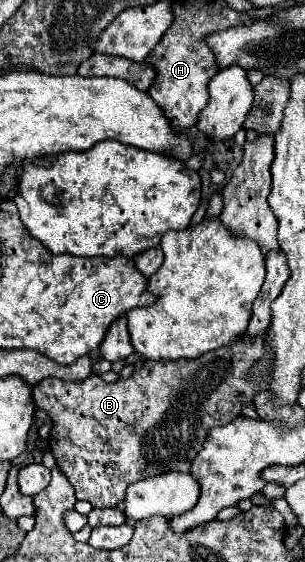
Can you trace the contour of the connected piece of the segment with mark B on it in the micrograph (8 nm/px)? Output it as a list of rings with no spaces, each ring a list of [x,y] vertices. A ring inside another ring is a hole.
[[[243,334],[237,336],[237,340],[231,344],[231,346],[221,346],[217,350],[211,350],[199,358],[181,358],[179,362],[163,362],[163,360],[147,360],[139,370],[133,372],[133,376],[129,376],[127,380],[119,380],[115,384],[107,384],[103,382],[99,376],[91,376],[83,382],[63,382],[63,380],[57,380],[57,378],[45,378],[43,382],[39,382],[37,386],[33,386],[33,400],[35,400],[35,406],[37,408],[43,408],[51,420],[53,420],[53,428],[51,428],[51,434],[49,434],[49,448],[51,448],[51,454],[55,456],[57,460],[57,466],[61,468],[61,472],[69,478],[69,482],[73,484],[75,488],[75,496],[77,500],[87,500],[91,502],[95,508],[111,508],[111,506],[119,506],[125,498],[125,490],[129,484],[137,482],[137,480],[143,480],[143,478],[149,478],[149,476],[157,476],[161,472],[167,472],[167,470],[181,470],[181,472],[187,472],[195,454],[201,450],[207,434],[211,428],[215,426],[221,426],[221,424],[227,424],[231,422],[233,418],[237,418],[241,414],[241,408],[247,404],[247,402],[253,402],[253,396],[263,390],[269,382],[251,382],[247,378],[247,372],[253,368],[253,364],[257,360],[271,360],[273,358],[273,350],[267,346],[265,342],[267,334],[257,334],[253,336],[251,340],[243,342]]]

